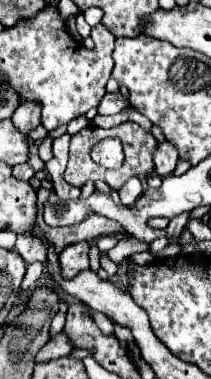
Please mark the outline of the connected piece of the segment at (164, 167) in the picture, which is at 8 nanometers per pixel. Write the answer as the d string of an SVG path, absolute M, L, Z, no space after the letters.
M160 141L158 149L154 151L154 173L160 177L166 177L174 171L178 161L178 149L172 141Z

